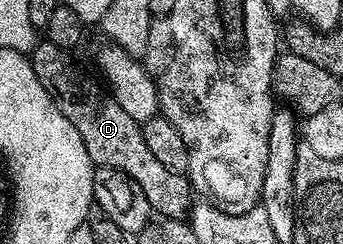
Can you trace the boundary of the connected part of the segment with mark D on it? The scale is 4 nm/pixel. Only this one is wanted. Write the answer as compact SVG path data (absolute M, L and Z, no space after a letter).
M46 40L35 43L29 57L33 64L33 72L37 72L37 80L41 80L41 88L49 92L53 104L61 111L61 116L77 128L81 140L85 144L85 152L89 152L89 160L96 166L108 166L114 170L125 172L145 192L145 200L149 200L152 211L160 214L160 219L182 218L190 215L193 205L193 187L186 174L169 172L157 156L145 144L143 127L133 120L117 104L117 100L102 85L100 87L81 67L75 63L76 55L70 50L57 48L57 44Z

